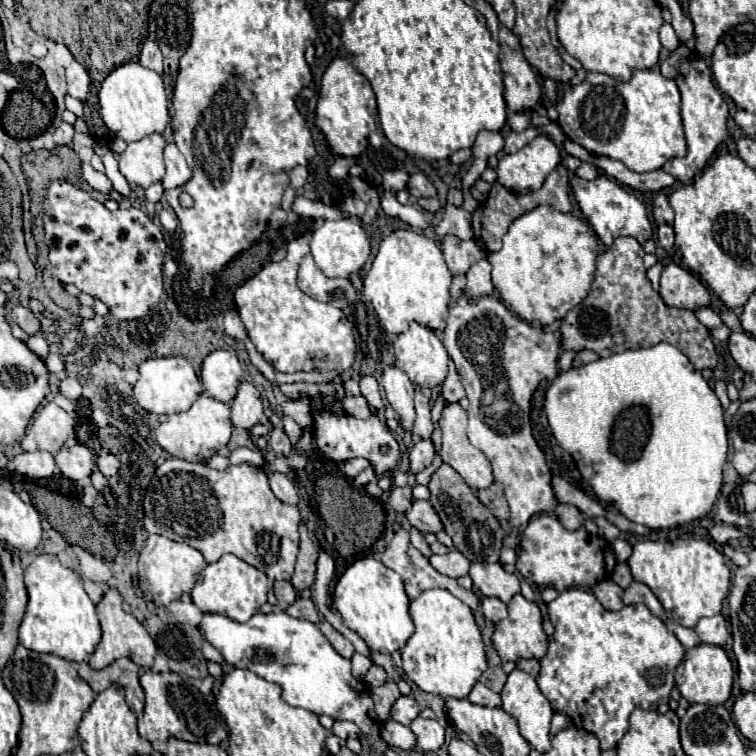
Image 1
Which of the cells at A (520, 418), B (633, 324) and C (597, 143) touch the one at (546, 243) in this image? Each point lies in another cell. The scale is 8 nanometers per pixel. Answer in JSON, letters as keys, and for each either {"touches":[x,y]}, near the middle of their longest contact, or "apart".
{"A":{"touches":[518,316]},"B":{"touches":[589,289]},"C":"apart"}

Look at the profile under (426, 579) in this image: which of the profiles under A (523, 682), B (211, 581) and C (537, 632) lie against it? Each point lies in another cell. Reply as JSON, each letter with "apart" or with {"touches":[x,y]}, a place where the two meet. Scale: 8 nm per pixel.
{"A":"apart","B":"apart","C":"apart"}

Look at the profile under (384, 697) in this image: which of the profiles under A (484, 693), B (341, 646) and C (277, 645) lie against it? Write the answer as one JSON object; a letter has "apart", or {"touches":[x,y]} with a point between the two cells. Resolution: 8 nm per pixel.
{"A":"apart","B":"apart","C":{"touches":[374,707]}}

